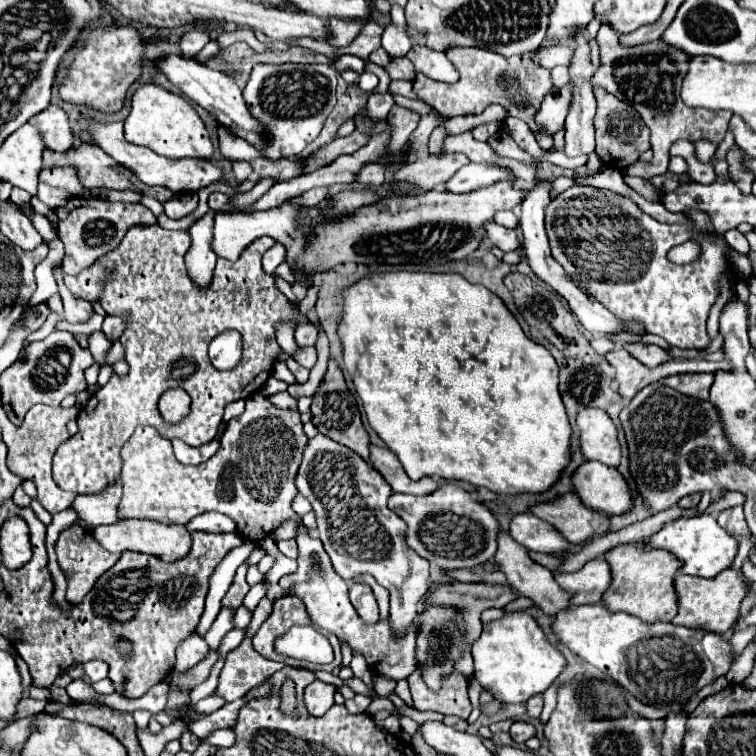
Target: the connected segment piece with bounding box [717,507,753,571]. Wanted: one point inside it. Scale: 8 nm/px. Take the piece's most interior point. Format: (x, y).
(732, 520)

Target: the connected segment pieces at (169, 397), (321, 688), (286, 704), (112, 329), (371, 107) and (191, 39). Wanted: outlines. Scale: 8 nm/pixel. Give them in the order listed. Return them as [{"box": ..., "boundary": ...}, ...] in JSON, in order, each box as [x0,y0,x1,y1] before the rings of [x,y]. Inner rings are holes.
[{"box":[159,389,189,423],"boundary":[[[169,389],[159,399],[159,411],[161,417],[167,423],[179,423],[189,415],[189,397],[181,389]]]},{"box":[305,679,335,717],"boundary":[[[315,679],[311,685],[307,685],[305,689],[305,705],[307,711],[315,717],[327,713],[327,709],[333,705],[333,693],[335,693],[335,685],[331,683],[323,683],[319,679]]]},{"box":[281,679,295,715],"boundary":[[[287,679],[281,687],[281,711],[289,715],[295,709],[295,683]]]},{"box":[102,315,123,341],"boundary":[[[107,315],[102,324],[102,331],[105,331],[107,339],[111,339],[111,341],[119,339],[121,333],[123,333],[123,321],[121,321],[121,317]]]},{"box":[365,93,395,121],"boundary":[[[371,93],[365,109],[373,121],[379,121],[389,115],[391,107],[395,107],[395,99],[391,93]]]},{"box":[181,29,211,57],"boundary":[[[191,29],[191,31],[183,33],[183,37],[181,37],[181,51],[189,57],[195,57],[209,41],[211,41],[209,33],[199,31],[199,29]]]}]

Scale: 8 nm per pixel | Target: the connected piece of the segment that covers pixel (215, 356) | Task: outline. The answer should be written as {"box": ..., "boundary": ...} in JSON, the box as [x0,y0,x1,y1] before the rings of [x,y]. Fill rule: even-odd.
{"box":[209,331,243,371],"boundary":[[[225,331],[209,345],[209,359],[221,371],[231,371],[239,365],[243,355],[243,341],[239,331]]]}

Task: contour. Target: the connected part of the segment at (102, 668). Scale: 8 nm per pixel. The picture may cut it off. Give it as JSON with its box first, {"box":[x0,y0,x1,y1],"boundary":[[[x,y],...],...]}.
{"box":[83,661,109,683],"boundary":[[[87,661],[83,667],[85,667],[85,673],[87,673],[87,677],[89,677],[91,683],[105,679],[107,671],[109,671],[109,667],[103,661]]]}

